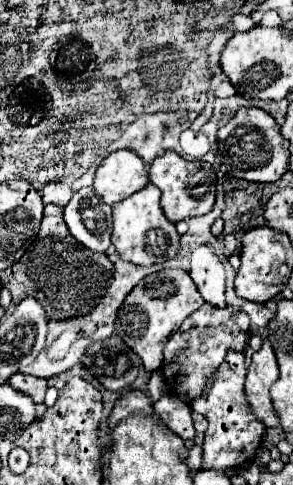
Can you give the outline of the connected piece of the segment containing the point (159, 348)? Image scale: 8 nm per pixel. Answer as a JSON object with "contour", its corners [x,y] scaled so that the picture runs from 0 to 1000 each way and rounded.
{"contour":[[[556,555],[495,571],[468,592],[427,612],[399,662],[392,687],[481,736],[502,769],[522,769],[556,748],[556,715],[563,703],[611,682],[618,666],[693,629],[693,612],[672,600],[659,575],[625,555]]]}

